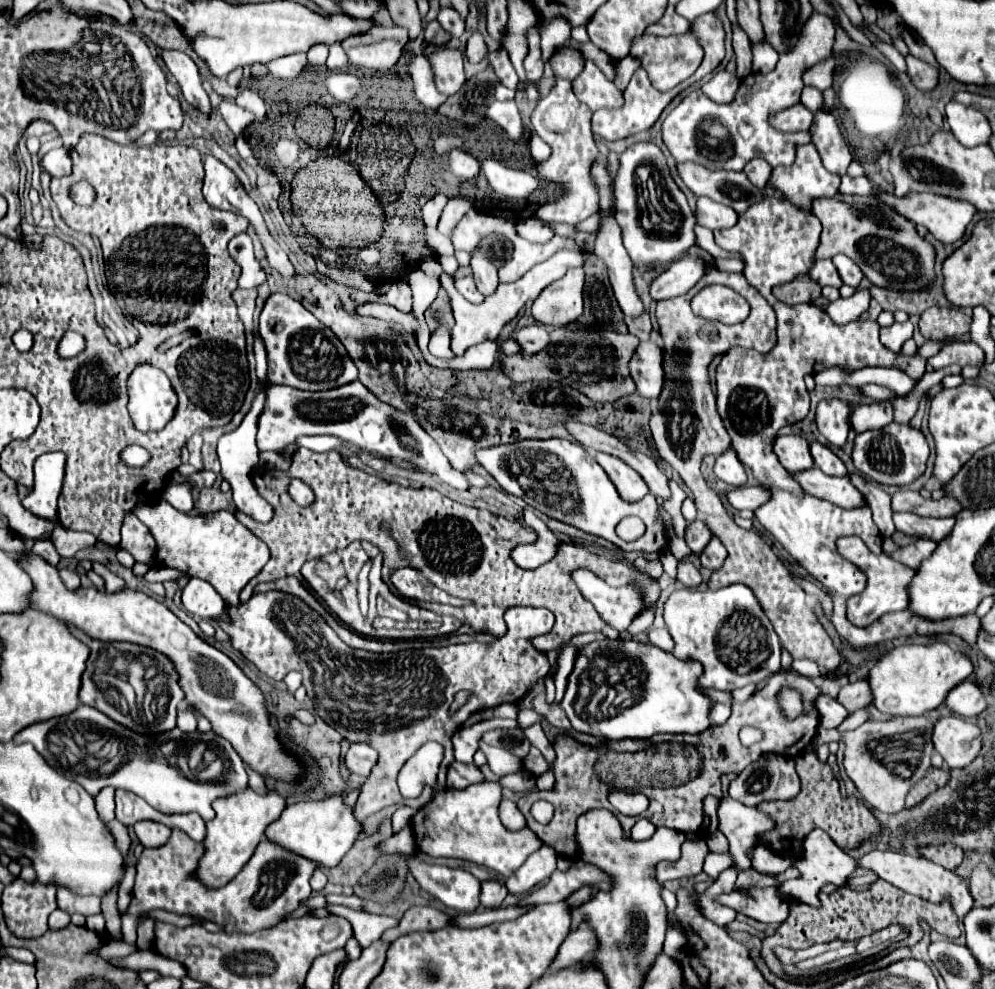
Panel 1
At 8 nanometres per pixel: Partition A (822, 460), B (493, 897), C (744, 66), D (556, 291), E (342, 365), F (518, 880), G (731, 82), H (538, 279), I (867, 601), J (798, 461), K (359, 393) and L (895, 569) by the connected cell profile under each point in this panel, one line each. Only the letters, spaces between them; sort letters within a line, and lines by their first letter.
A
B
C
D
E
F
G
H
I L
J
K

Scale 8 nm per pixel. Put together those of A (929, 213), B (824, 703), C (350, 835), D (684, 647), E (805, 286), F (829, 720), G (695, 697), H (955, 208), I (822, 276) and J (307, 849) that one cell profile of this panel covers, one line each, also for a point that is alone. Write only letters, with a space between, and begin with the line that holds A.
A H
B F
C J
D
E
G
I

